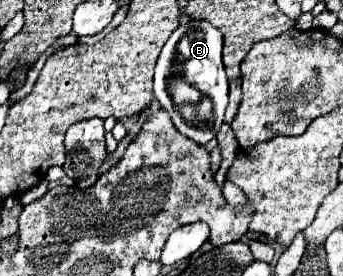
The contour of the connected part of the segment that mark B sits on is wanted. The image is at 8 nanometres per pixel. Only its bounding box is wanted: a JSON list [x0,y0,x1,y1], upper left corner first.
[153,20,229,144]

